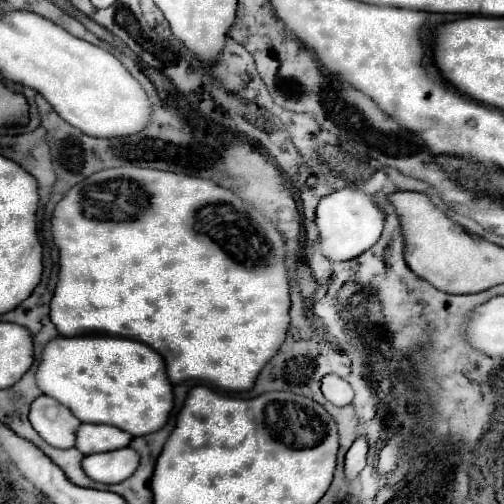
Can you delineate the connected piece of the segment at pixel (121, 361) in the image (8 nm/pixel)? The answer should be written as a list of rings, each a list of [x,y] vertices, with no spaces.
[[[83,335],[83,337],[55,337],[43,349],[41,365],[37,369],[39,389],[69,407],[81,423],[109,423],[129,431],[133,437],[159,431],[173,409],[173,385],[165,371],[165,361],[157,351],[135,339],[111,337],[111,335]]]

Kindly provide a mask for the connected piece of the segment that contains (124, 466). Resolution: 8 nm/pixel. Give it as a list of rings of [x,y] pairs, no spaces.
[[[123,447],[121,451],[107,451],[101,455],[87,455],[83,459],[83,471],[99,483],[121,483],[129,479],[139,467],[139,455],[133,447]]]

